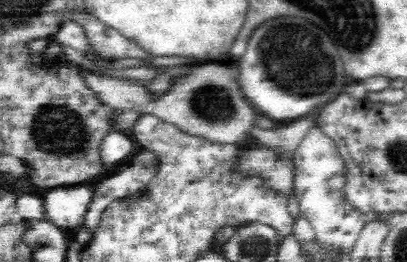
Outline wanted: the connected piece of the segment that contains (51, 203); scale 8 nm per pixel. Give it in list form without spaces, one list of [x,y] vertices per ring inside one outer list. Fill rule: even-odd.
[[[56,187],[44,195],[46,219],[65,232],[74,232],[83,223],[94,192],[90,187]]]

